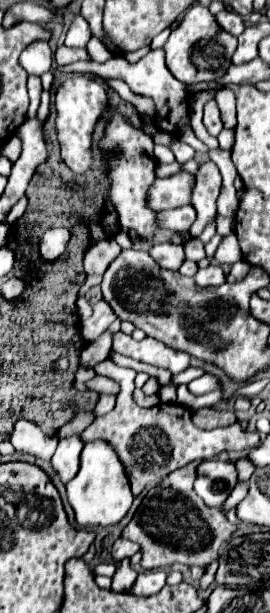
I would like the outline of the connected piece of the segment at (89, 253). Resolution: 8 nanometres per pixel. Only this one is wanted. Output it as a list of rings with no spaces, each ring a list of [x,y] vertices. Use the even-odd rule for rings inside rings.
[[[100,240],[94,246],[90,246],[86,250],[84,256],[84,272],[86,272],[86,282],[82,284],[78,296],[82,298],[92,286],[100,284],[102,274],[106,272],[106,268],[110,266],[110,260],[114,260],[120,252],[120,246],[114,240]]]

